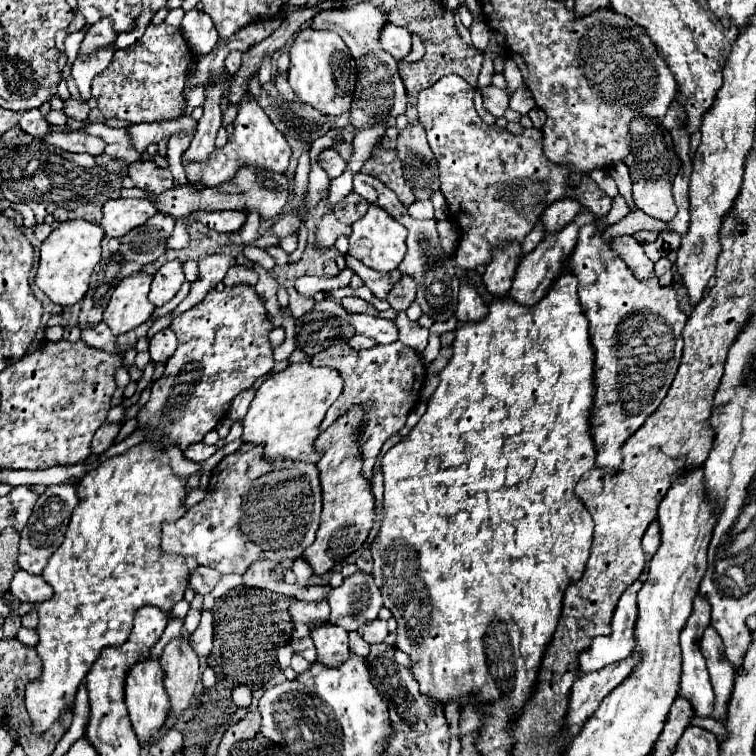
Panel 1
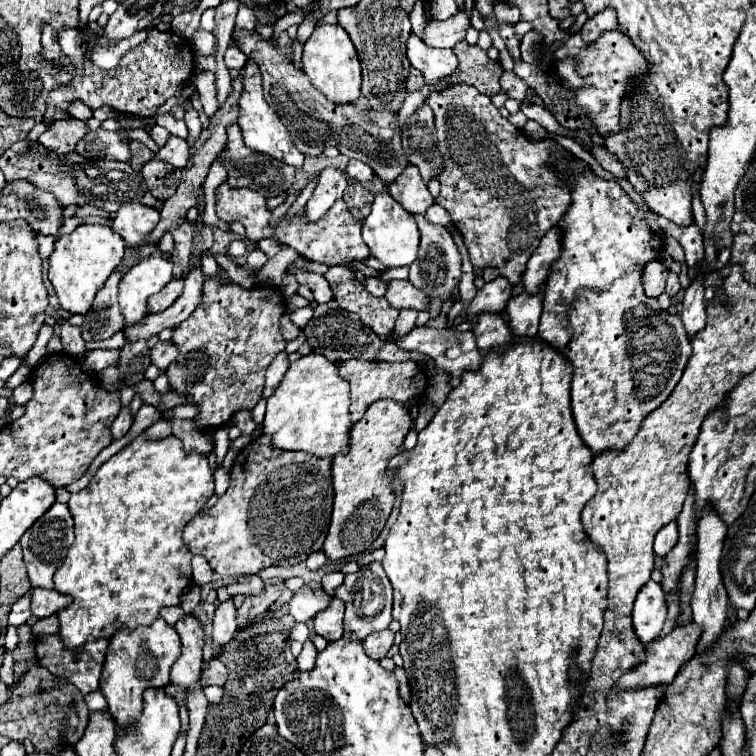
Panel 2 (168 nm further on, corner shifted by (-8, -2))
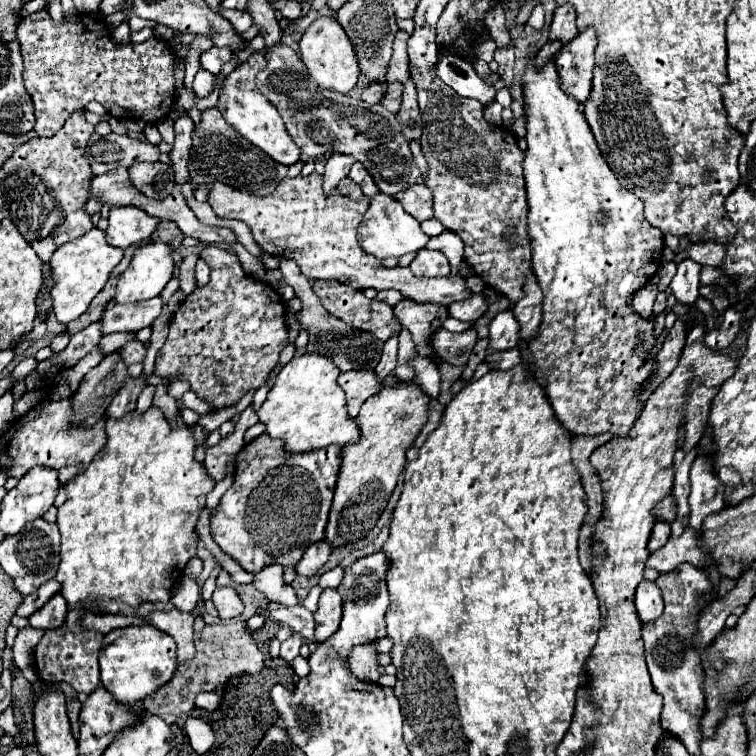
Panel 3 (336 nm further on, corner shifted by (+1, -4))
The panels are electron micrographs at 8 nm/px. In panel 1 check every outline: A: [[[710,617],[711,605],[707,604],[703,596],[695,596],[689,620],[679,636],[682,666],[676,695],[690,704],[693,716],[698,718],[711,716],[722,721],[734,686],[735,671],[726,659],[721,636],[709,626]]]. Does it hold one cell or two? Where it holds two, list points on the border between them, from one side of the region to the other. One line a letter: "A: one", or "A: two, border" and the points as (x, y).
A: two, border (708, 625), (698, 637), (698, 646), (705, 660), (709, 681), (714, 694), (712, 716)

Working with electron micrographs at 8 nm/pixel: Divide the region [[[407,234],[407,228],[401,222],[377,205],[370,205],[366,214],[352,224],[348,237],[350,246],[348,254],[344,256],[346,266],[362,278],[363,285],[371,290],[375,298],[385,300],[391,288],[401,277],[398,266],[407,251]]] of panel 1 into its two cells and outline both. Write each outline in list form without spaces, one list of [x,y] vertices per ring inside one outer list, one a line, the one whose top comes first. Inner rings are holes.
[[[370,205],[366,214],[352,224],[351,233],[348,237],[350,242],[348,254],[368,268],[373,268],[378,272],[390,272],[390,270],[398,269],[406,254],[407,234],[407,228],[390,216],[384,208]]]
[[[345,254],[344,258],[346,266],[362,278],[363,285],[371,290],[375,298],[385,300],[391,288],[394,287],[394,284],[401,277],[401,272],[398,269],[390,270],[390,272],[378,272],[373,268],[364,266],[362,262],[356,260],[353,256],[349,256],[349,254]]]

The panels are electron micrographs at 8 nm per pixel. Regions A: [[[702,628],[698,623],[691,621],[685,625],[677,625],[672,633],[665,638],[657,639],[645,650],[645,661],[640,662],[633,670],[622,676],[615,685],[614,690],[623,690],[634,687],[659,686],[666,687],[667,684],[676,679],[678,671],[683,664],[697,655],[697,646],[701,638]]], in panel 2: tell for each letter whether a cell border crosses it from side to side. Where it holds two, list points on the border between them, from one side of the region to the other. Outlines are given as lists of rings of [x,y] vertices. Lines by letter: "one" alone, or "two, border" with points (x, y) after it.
A: one

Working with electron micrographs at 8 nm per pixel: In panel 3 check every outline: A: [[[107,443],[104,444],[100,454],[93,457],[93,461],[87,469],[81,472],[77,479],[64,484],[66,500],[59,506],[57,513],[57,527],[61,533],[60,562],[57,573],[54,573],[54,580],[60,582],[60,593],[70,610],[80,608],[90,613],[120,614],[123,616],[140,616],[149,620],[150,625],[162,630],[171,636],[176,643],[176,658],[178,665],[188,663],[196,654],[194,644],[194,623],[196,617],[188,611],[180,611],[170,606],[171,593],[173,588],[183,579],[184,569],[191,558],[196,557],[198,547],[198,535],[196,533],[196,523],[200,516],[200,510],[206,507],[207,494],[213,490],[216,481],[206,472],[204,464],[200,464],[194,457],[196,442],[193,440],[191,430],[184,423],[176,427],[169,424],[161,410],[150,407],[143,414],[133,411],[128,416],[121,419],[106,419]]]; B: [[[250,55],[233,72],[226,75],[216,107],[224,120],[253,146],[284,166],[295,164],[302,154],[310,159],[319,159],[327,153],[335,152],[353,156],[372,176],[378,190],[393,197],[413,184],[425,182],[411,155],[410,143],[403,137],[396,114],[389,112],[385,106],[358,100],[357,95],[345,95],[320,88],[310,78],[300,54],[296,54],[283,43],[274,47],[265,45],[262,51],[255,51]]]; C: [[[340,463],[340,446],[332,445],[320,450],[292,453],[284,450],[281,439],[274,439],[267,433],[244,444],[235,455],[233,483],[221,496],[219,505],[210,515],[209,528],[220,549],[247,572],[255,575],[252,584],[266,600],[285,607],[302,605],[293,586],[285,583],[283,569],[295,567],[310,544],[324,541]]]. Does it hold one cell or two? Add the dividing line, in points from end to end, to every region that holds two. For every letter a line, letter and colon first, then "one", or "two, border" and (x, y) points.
A: two, border (168, 605), (156, 605), (153, 607), (144, 601), (137, 609), (138, 614)
B: two, border (262, 50), (265, 64), (254, 75), (256, 88), (277, 110), (286, 132), (302, 153)
C: two, border (283, 567), (277, 563), (269, 564), (254, 574)

